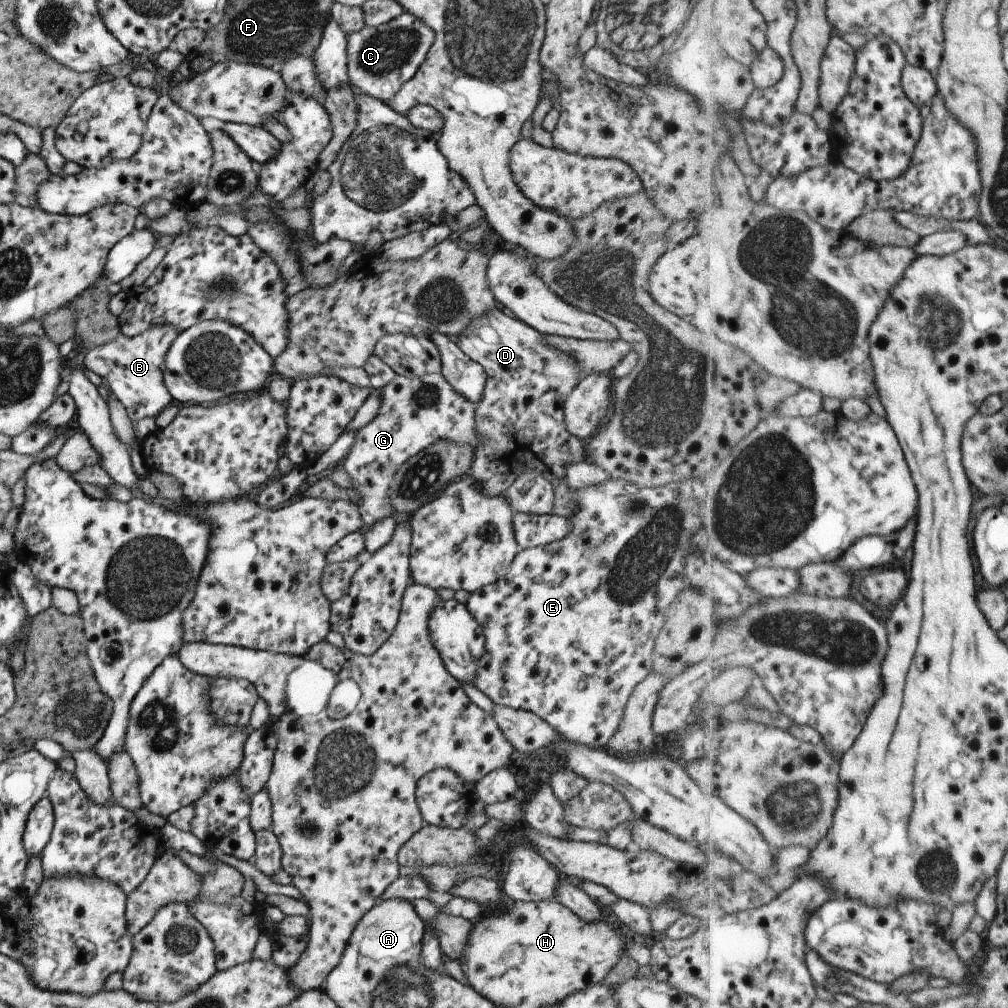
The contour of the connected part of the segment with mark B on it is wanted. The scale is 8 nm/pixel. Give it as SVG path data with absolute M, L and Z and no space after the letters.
M168 324L152 326L150 330L145 330L134 338L120 333L120 336L110 340L110 344L86 349L83 366L106 380L108 388L126 408L133 422L157 417L174 400L164 384L161 366L164 366L164 358L178 335L178 330L174 330L174 326L168 326Z

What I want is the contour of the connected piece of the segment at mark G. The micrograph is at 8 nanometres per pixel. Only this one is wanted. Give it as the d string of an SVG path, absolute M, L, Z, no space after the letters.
M441 372L410 378L396 375L390 384L380 389L380 394L382 404L378 416L358 430L354 446L340 464L360 497L357 507L364 521L358 530L360 534L366 534L378 520L391 517L395 511L390 504L388 489L393 475L411 456L436 441L467 444L474 451L480 444L480 436L476 434L474 404L458 394Z

